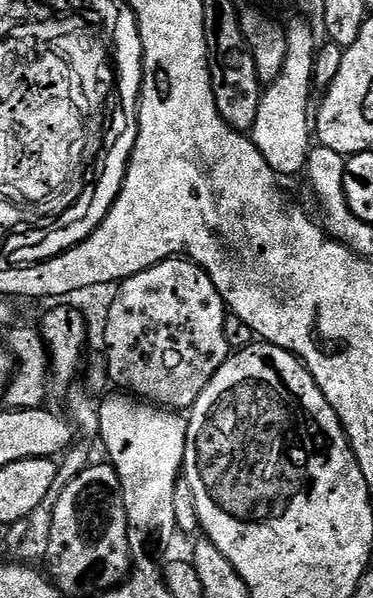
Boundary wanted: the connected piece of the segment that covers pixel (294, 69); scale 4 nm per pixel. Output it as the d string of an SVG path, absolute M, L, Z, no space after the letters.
M292 19L285 24L286 53L278 76L261 94L255 123L250 138L259 153L277 176L298 174L305 168L312 147L308 99L312 92L312 67L316 54L314 33L304 19Z

